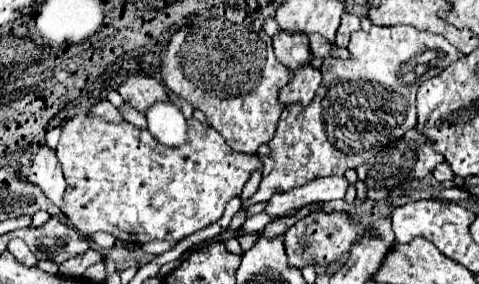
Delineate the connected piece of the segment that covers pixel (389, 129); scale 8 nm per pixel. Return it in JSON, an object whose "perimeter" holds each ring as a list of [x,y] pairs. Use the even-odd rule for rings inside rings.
{"perimeter":[[[364,25],[360,31],[354,31],[348,43],[350,59],[348,61],[336,61],[332,57],[324,59],[320,71],[322,71],[322,85],[316,97],[310,105],[288,105],[280,117],[278,129],[268,143],[270,147],[270,159],[274,161],[274,169],[260,181],[258,191],[240,207],[240,211],[234,215],[228,229],[240,229],[246,221],[246,211],[250,205],[258,201],[268,201],[278,191],[290,191],[294,187],[300,187],[302,183],[308,183],[316,177],[326,175],[344,175],[346,169],[354,169],[360,163],[368,161],[376,151],[384,149],[388,143],[400,139],[408,127],[416,125],[416,89],[422,81],[428,77],[438,75],[444,67],[448,67],[452,61],[458,59],[456,47],[452,47],[442,35],[434,35],[428,31],[414,29],[410,25],[394,25],[394,27],[376,27],[376,25]]]}

